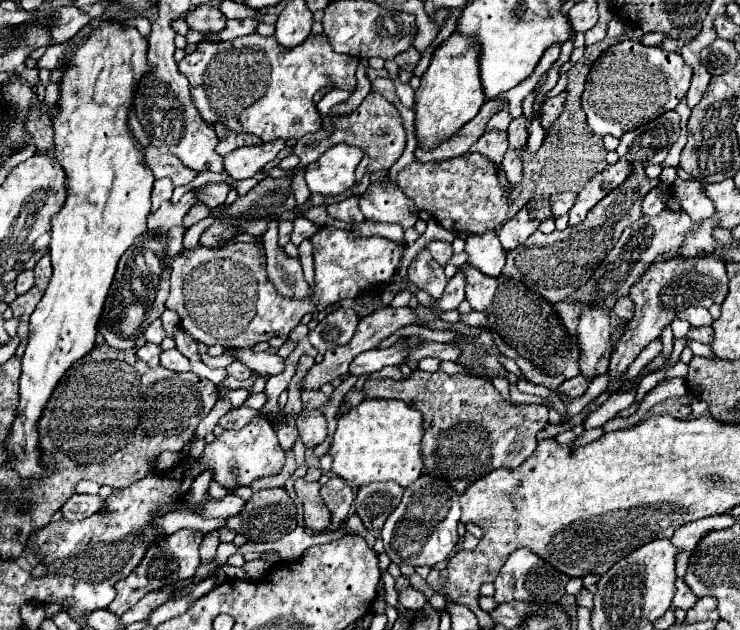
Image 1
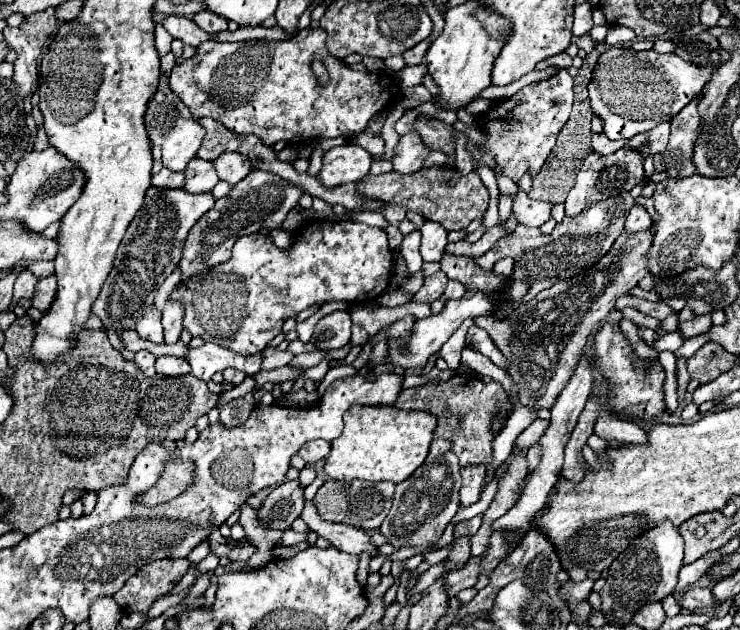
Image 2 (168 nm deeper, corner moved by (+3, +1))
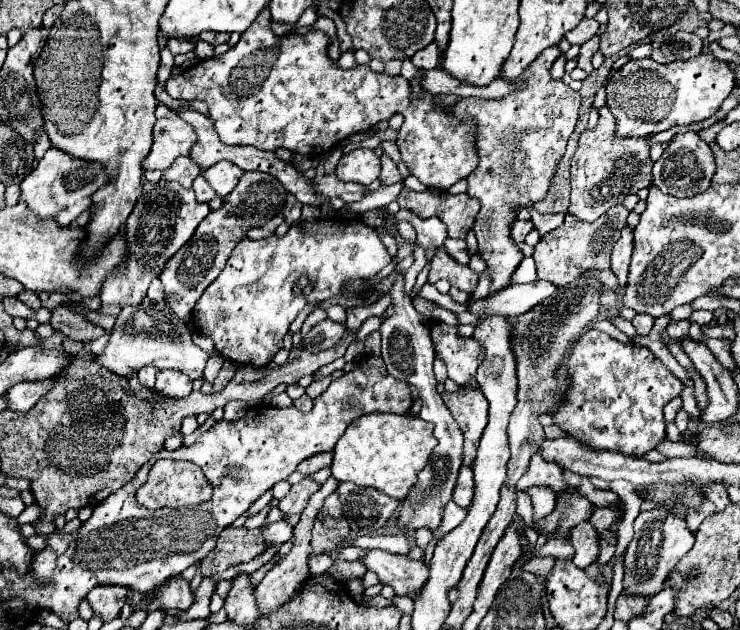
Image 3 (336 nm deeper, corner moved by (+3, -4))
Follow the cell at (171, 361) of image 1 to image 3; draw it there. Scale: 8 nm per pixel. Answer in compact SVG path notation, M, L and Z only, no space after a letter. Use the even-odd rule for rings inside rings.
M159 370L155 390L165 396L177 396L185 398L191 394L191 378L183 376L183 372L175 370Z

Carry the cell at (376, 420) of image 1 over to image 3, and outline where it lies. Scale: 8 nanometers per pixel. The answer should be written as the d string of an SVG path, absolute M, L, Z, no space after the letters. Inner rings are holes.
M367 414L353 420L345 434L339 438L333 450L331 472L339 482L355 482L359 486L373 486L397 500L401 500L411 484L415 484L417 474L427 464L437 440L433 434L433 424L421 418L397 416L397 414Z

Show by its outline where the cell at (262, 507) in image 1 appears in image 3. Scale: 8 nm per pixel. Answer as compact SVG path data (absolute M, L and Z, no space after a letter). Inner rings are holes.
M303 478L303 482L291 486L289 494L279 500L279 510L285 514L285 516L283 516L283 522L295 526L295 524L299 522L299 516L301 516L303 508L305 508L307 502L309 502L309 496L311 496L315 490L319 490L319 488L321 488L321 486L319 486L315 480L311 480L311 478Z

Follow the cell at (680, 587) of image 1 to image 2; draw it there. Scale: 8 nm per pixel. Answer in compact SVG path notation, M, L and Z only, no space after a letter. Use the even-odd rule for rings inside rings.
M693 587L689 591L683 593L683 599L681 599L681 607L685 609L707 609L707 607L715 607L719 601L713 597L711 589L699 589L699 587Z

